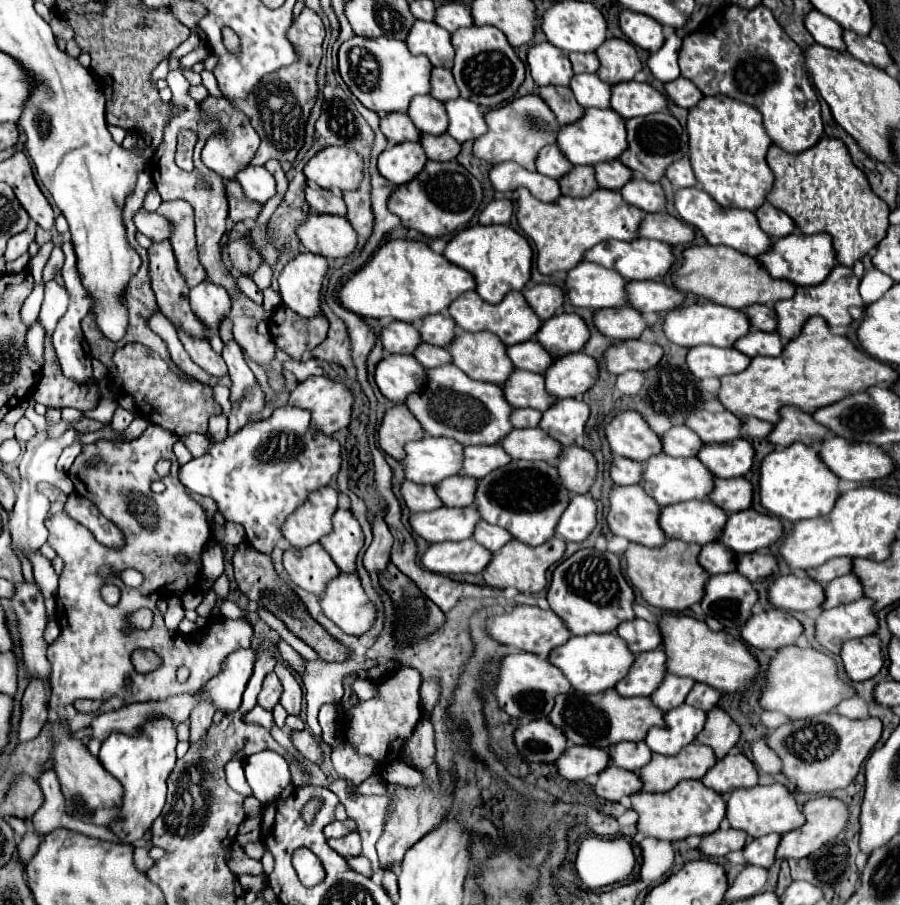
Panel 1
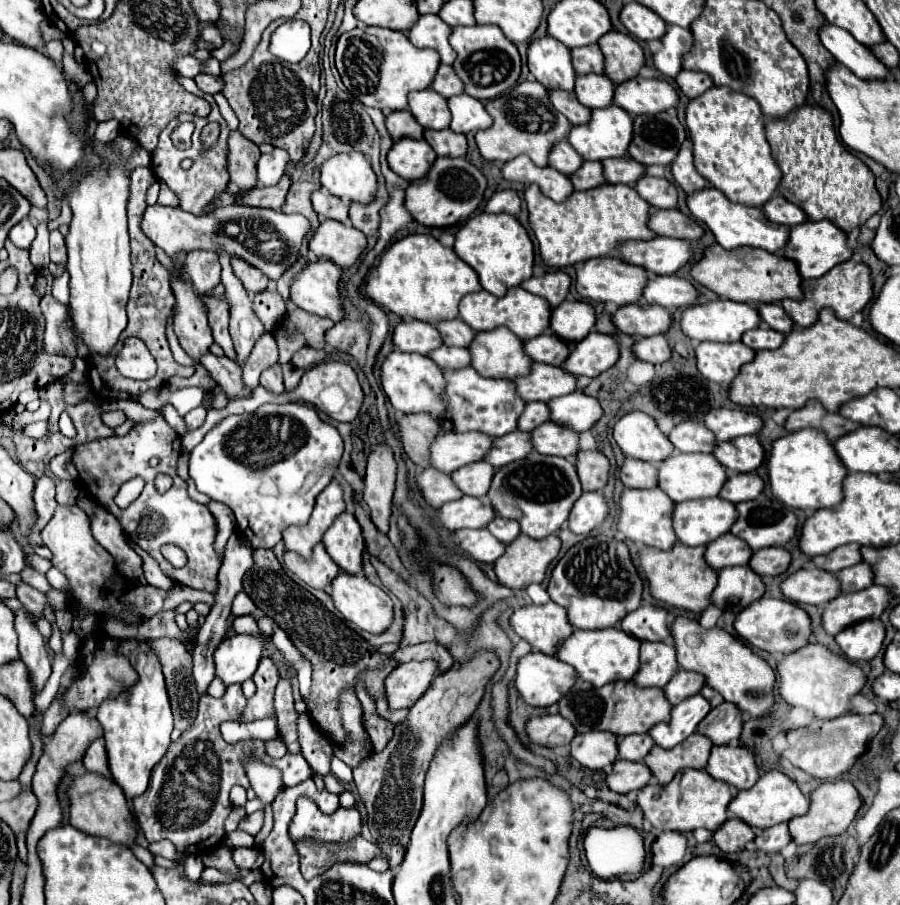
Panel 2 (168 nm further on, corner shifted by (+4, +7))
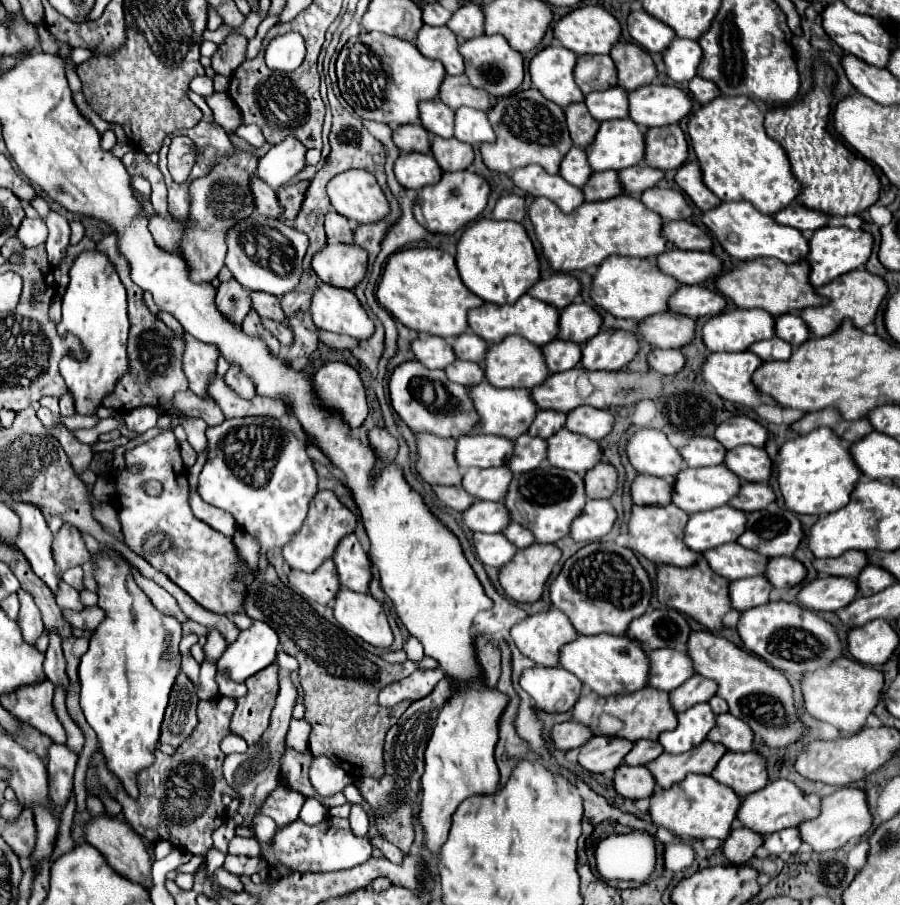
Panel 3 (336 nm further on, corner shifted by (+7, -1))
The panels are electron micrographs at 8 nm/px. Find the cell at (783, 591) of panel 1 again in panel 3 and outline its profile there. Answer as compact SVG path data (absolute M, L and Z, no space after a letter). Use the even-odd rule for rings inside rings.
M817 578L803 586L799 592L799 602L817 612L835 612L851 604L857 598L857 592L857 582L851 578Z

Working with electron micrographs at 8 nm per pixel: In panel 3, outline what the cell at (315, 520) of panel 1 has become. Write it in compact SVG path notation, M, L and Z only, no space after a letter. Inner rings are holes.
M321 490L309 502L309 512L301 530L297 530L293 538L283 546L283 560L293 570L313 572L335 554L335 548L341 542L341 538L355 532L355 526L357 526L357 516L331 490Z

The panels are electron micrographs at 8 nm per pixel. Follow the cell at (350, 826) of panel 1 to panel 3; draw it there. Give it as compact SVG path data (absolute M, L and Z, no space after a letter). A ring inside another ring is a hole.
M325 818L321 824L307 826L301 820L295 820L283 828L277 828L269 842L261 844L261 856L271 866L285 866L297 872L333 872L353 868L371 858L369 838L359 838L351 832L351 826L343 818Z

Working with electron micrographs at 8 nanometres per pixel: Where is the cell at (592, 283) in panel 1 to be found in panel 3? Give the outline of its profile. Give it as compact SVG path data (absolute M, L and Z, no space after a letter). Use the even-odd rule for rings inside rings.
M609 256L593 276L591 298L597 306L611 312L617 318L633 318L637 322L669 310L669 298L679 288L679 282L663 274L649 258L631 256Z

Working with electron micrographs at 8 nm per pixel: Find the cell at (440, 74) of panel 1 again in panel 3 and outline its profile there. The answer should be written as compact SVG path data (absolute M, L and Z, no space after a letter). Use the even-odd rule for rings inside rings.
M445 76L439 90L439 100L445 102L453 110L461 106L471 106L471 108L489 112L493 108L491 96L485 90L473 88L467 76Z

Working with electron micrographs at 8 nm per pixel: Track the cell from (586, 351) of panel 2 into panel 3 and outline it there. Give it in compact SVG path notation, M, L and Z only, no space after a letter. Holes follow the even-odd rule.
M605 330L583 344L579 366L587 370L619 370L639 352L639 338L625 330Z

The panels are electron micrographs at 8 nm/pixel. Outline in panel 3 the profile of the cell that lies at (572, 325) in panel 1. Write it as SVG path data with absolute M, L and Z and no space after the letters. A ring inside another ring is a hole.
M575 302L563 308L561 312L559 338L575 340L577 344L585 344L589 338L599 334L601 324L603 324L603 318L593 306L585 302Z

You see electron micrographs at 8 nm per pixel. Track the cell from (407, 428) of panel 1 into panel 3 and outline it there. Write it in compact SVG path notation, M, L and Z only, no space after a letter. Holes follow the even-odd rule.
M417 434L417 472L431 486L457 486L463 476L455 460L455 440L443 440L433 434Z

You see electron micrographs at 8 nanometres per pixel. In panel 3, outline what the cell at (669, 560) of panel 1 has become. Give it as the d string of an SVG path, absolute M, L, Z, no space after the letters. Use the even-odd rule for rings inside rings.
M701 558L695 566L689 568L675 568L675 566L659 566L657 572L657 598L663 606L679 610L681 614L691 616L711 632L723 630L723 616L731 610L729 600L729 580L715 574L707 560Z

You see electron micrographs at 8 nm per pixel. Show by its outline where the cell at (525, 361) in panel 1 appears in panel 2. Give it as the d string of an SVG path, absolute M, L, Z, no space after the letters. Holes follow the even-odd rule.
M540 334L524 342L524 352L532 362L544 362L550 366L558 366L562 358L570 352L570 346L552 334Z

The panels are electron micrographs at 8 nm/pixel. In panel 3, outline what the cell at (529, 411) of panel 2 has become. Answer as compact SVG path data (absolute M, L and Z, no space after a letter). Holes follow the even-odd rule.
M539 410L527 434L539 436L539 438L551 438L557 430L561 430L565 426L565 420L567 420L567 416L563 412Z

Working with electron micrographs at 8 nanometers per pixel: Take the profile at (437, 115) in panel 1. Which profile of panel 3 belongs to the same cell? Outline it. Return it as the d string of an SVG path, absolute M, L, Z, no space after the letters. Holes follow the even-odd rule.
M429 100L419 104L421 112L421 124L431 132L441 138L451 138L453 128L455 128L455 112L445 106L441 100Z

